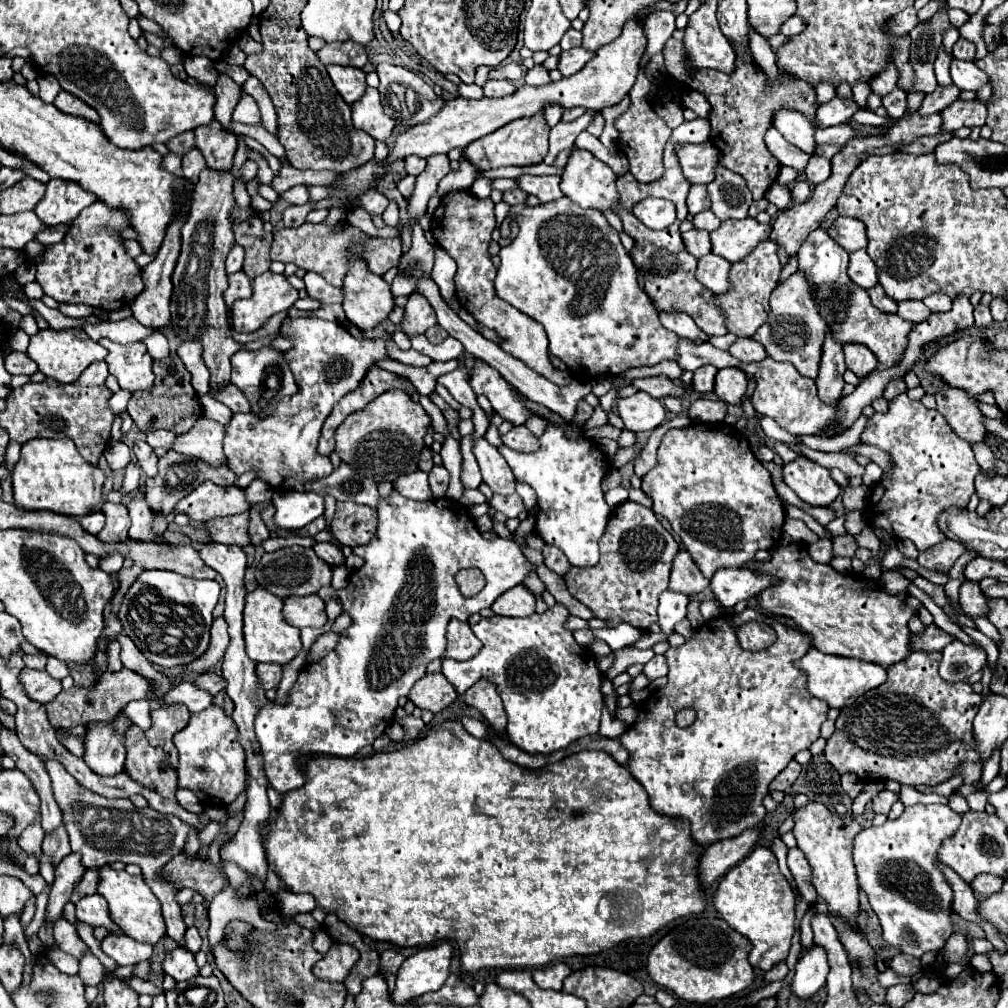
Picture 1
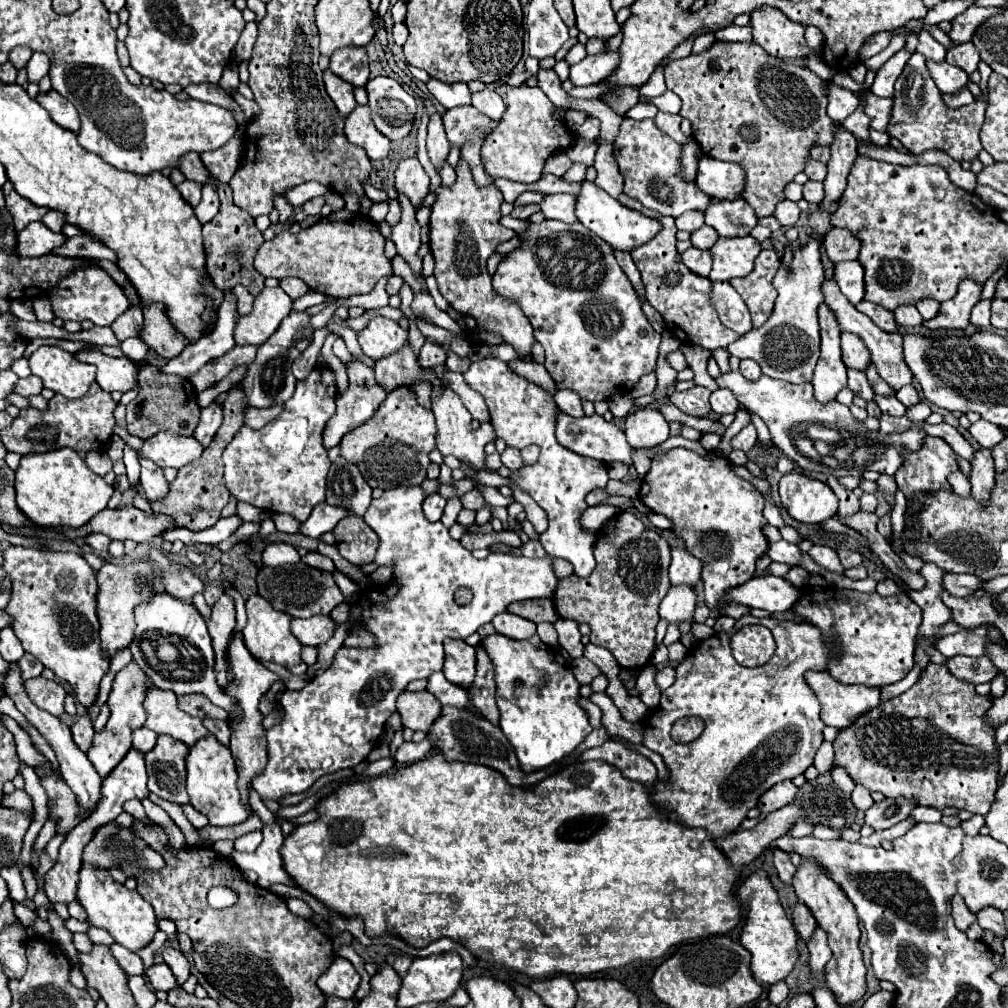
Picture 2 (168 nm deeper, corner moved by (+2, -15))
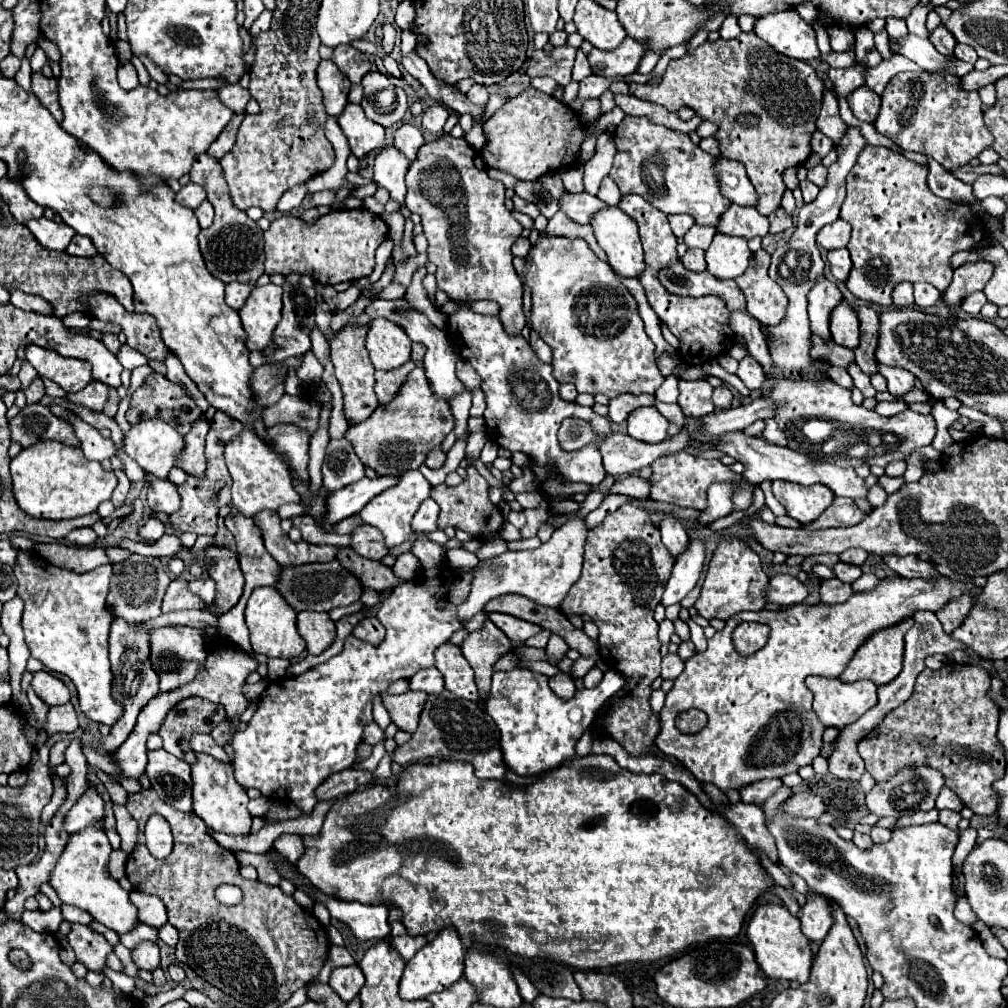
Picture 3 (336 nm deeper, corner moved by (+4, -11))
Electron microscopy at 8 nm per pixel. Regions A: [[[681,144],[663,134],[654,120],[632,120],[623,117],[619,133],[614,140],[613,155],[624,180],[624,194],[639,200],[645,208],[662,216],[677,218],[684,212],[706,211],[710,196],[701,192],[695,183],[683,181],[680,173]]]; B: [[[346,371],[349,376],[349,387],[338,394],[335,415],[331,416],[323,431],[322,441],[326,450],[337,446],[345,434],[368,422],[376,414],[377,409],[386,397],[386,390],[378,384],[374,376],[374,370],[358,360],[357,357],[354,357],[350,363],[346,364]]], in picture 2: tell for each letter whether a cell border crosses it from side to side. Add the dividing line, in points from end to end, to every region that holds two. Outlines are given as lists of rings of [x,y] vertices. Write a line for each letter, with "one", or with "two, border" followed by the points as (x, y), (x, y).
A: one
B: one

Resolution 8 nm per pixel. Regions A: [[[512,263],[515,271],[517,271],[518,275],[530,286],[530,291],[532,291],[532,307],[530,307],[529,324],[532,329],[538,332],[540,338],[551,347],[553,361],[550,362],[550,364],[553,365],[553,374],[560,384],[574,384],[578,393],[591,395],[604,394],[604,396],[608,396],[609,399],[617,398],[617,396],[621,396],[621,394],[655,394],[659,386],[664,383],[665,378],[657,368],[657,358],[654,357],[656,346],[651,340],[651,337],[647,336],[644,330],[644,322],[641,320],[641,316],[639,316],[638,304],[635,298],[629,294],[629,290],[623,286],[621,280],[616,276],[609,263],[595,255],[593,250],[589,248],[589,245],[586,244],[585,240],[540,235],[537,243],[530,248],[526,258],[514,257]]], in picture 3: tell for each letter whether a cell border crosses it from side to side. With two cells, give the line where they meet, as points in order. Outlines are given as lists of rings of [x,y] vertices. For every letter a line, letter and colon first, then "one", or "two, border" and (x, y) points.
A: one

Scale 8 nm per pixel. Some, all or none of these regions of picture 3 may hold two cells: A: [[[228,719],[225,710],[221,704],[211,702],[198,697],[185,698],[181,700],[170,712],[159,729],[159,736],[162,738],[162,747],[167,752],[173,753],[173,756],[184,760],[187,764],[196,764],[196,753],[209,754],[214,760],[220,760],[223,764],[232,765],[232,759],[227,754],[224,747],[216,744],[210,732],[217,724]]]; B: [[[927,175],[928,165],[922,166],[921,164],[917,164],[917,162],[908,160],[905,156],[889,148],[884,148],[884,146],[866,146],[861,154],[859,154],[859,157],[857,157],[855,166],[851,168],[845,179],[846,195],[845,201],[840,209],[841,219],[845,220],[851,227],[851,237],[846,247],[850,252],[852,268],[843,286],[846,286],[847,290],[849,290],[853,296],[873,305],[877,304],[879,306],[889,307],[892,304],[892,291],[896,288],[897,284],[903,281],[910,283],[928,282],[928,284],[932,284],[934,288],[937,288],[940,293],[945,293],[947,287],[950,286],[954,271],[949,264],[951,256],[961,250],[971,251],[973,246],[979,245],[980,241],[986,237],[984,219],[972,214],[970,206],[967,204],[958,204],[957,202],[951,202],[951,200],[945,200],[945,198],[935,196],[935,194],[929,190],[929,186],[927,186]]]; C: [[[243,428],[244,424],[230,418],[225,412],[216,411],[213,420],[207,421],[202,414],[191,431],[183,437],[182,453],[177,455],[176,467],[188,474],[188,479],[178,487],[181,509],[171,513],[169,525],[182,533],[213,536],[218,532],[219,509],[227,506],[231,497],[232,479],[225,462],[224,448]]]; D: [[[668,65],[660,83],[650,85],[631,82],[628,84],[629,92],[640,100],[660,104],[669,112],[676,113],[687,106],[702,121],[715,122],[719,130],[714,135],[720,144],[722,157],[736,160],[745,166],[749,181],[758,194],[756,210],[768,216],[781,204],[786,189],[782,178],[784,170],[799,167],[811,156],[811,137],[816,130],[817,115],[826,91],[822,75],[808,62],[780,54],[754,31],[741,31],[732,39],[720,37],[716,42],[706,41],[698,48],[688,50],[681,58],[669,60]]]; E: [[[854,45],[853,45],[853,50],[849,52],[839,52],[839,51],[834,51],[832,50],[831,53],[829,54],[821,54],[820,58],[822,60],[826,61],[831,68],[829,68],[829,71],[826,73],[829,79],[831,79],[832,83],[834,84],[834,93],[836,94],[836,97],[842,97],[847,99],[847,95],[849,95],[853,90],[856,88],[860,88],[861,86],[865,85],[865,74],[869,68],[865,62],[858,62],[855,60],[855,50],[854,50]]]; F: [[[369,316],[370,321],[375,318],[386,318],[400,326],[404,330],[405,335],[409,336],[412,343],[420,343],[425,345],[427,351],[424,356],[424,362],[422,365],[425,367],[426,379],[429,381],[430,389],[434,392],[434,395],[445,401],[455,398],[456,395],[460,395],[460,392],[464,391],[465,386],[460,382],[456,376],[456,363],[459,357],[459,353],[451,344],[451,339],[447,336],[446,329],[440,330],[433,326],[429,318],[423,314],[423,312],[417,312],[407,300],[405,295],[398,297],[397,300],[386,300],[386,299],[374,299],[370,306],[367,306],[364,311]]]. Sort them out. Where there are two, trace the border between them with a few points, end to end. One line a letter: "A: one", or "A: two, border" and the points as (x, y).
A: two, border (209, 734), (197, 732), (190, 738), (190, 747), (196, 752)
B: one
C: two, border (210, 422), (205, 437), (205, 474), (201, 477), (188, 476)
D: one
E: two, border (855, 60), (847, 67), (831, 67)
F: one

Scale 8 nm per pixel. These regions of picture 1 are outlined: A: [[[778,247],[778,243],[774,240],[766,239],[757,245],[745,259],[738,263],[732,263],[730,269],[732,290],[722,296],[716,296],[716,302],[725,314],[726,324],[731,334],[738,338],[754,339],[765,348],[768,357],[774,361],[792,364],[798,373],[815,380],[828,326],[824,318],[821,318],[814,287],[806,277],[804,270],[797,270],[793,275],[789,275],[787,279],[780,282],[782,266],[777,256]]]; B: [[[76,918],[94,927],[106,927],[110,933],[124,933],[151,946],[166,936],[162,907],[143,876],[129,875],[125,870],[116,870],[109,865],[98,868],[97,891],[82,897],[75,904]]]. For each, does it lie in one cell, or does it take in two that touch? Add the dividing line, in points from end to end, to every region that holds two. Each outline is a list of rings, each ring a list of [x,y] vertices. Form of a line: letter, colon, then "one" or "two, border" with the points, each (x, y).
A: two, border (779, 281), (769, 295), (768, 315), (754, 331), (752, 337)
B: two, border (95, 892), (105, 901), (110, 918), (122, 931)

